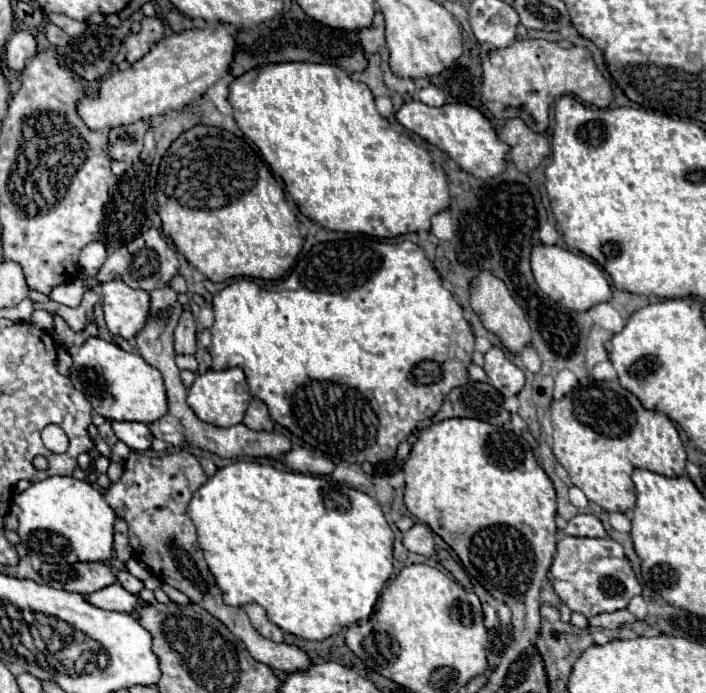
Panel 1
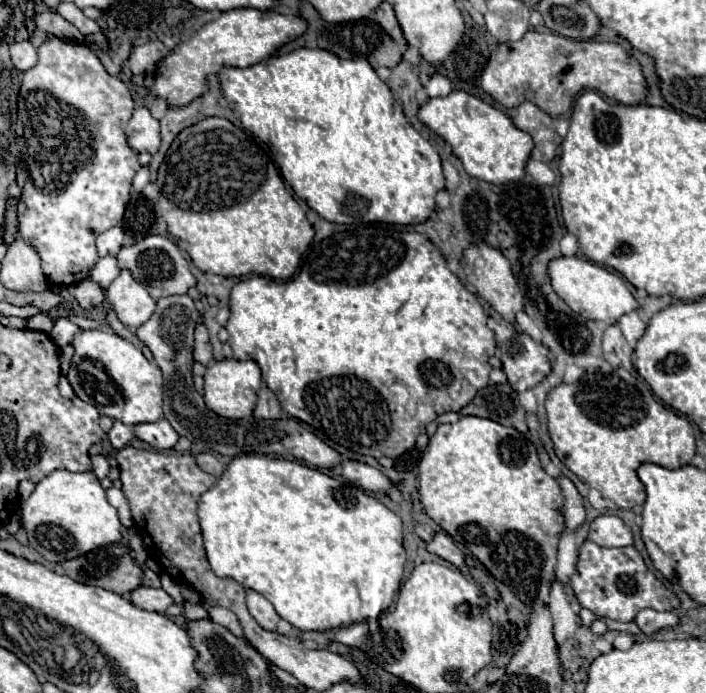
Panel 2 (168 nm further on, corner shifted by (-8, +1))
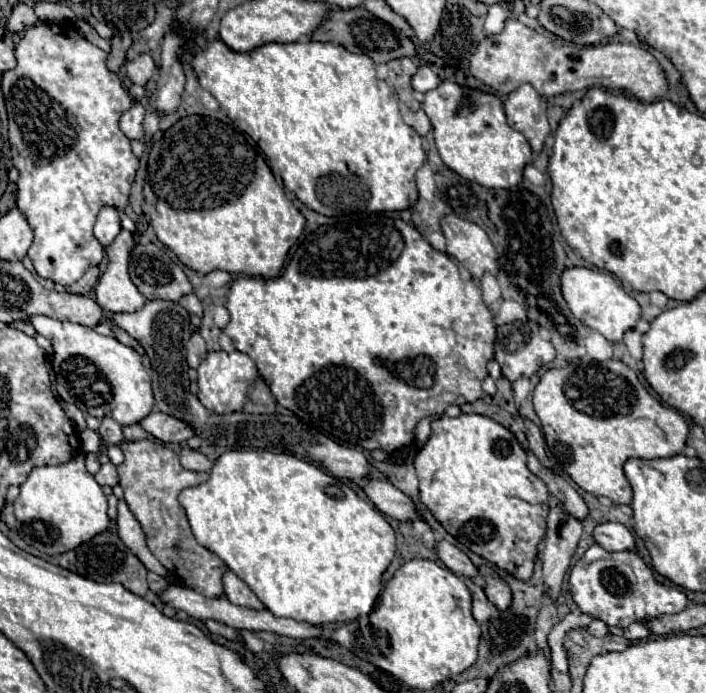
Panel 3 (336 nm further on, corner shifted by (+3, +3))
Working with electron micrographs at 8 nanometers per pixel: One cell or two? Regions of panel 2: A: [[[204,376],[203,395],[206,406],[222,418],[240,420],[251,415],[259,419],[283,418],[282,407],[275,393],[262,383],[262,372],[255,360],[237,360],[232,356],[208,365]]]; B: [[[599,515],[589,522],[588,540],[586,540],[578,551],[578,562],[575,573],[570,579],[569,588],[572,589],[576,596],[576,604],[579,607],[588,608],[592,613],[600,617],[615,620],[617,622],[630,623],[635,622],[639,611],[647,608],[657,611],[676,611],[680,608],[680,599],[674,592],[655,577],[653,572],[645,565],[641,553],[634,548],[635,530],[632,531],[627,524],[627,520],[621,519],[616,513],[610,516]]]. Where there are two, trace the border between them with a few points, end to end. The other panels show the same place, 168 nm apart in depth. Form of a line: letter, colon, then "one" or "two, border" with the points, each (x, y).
A: two, border (262, 383), (257, 390), (257, 400), (253, 408), (254, 414)
B: two, border (588, 540), (590, 539), (606, 547), (632, 545)

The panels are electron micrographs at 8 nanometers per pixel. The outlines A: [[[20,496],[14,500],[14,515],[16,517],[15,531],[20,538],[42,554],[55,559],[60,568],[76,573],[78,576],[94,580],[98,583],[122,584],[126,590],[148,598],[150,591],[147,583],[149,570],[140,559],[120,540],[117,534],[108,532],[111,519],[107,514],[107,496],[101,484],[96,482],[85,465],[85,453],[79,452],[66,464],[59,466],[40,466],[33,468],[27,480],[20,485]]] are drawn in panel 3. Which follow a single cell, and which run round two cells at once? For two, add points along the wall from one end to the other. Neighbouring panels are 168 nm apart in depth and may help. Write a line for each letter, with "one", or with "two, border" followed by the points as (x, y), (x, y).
A: two, border (106, 531), (97, 533), (88, 541), (68, 551), (64, 551), (54, 558)

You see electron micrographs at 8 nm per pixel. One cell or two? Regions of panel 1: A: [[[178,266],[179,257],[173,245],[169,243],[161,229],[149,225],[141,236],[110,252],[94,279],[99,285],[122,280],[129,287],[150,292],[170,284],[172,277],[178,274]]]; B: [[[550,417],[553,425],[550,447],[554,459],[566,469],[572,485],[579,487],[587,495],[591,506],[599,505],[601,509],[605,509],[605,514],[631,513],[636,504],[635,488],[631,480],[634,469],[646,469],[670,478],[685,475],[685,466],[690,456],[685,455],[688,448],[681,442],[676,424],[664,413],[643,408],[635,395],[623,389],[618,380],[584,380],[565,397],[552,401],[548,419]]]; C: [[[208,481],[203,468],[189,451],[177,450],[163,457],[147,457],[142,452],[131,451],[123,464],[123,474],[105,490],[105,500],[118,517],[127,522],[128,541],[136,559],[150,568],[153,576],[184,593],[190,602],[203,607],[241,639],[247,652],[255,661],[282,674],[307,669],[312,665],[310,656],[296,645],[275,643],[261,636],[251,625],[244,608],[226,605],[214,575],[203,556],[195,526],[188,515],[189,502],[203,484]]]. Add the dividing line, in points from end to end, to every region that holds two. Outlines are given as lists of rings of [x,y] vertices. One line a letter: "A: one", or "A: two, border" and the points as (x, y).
A: one
B: one
C: one

